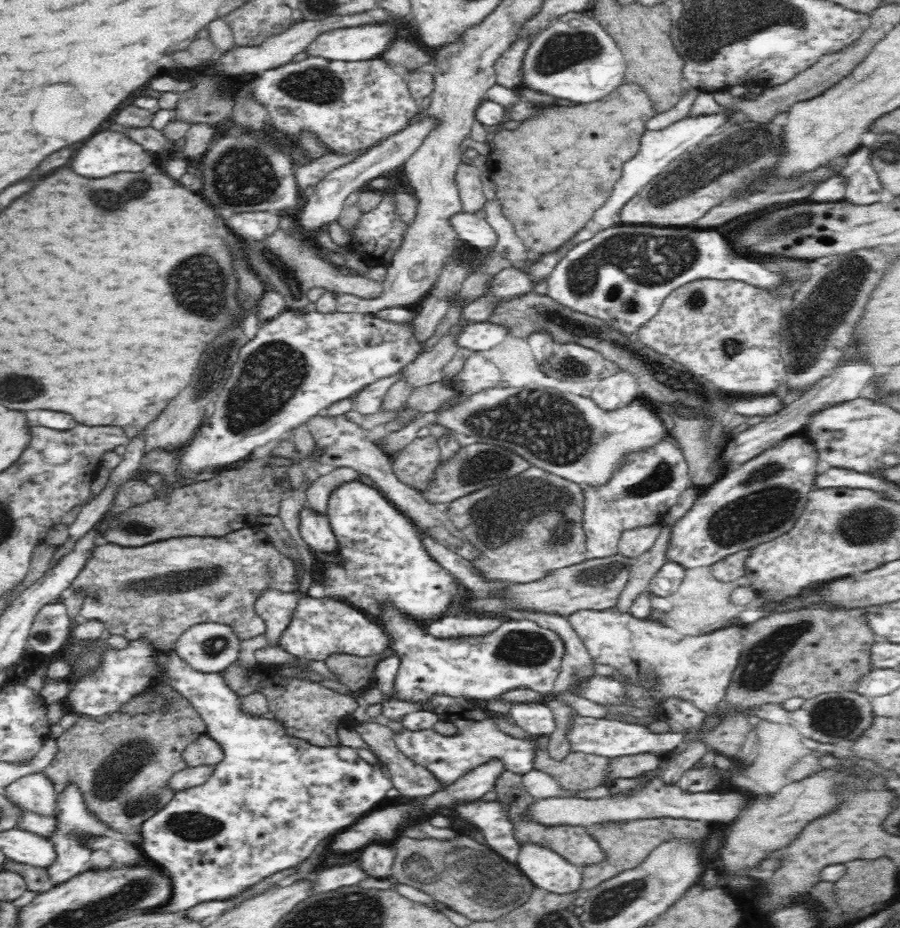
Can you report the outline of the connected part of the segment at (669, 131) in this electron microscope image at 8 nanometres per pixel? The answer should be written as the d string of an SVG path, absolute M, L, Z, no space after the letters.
M716 114L708 116L696 116L696 118L682 118L667 127L659 130L646 130L639 136L638 150L627 160L621 164L621 175L613 185L610 191L608 203L605 203L598 211L594 212L593 217L588 221L582 230L568 242L568 246L564 249L572 248L576 243L593 237L597 232L608 227L614 227L617 224L618 211L622 210L622 206L638 193L644 186L650 184L656 175L662 170L666 170L666 166L682 152L686 152L704 140L704 138L715 134L725 124L725 114Z

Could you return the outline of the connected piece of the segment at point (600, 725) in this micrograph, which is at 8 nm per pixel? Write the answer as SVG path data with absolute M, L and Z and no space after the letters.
M576 716L572 728L570 728L570 748L574 752L585 752L586 754L597 754L607 756L611 759L619 756L632 756L642 754L642 752L656 752L661 754L666 752L669 755L674 749L678 749L684 743L684 736L690 730L682 732L654 733L648 726L637 723L628 723L618 719L594 718Z

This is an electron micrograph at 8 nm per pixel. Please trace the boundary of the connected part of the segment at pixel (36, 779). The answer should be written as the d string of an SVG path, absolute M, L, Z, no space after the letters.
M40 772L28 774L5 786L1 792L22 810L38 816L53 816L56 791L48 777Z

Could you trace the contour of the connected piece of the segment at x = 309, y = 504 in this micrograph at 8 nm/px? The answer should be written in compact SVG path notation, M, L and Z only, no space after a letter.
M336 468L330 474L320 476L305 488L307 498L305 508L318 516L327 516L328 500L332 496L332 492L338 486L342 486L342 483L354 481L358 476L360 474L348 468Z

